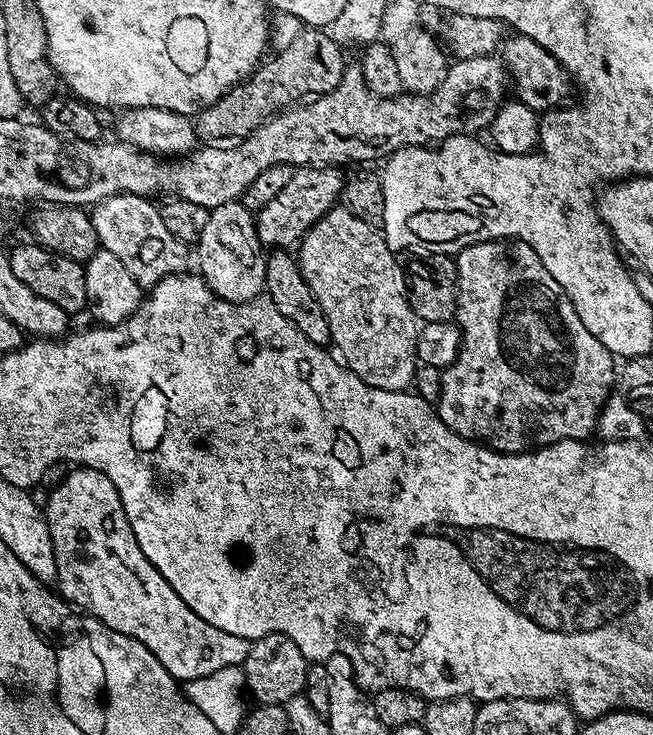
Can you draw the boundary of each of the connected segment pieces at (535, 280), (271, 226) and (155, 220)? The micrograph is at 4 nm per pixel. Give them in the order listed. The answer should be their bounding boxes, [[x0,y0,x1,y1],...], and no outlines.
[[438,240,618,454],[257,166,346,250],[90,196,190,286]]

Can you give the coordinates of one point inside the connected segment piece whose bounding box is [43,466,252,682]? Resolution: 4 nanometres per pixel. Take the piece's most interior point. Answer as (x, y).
(101, 570)

